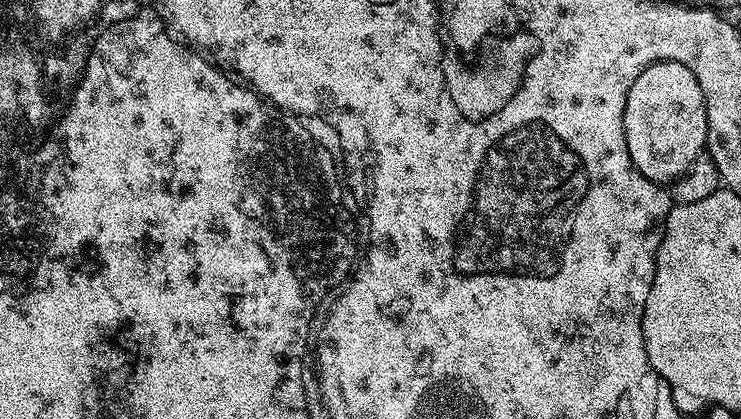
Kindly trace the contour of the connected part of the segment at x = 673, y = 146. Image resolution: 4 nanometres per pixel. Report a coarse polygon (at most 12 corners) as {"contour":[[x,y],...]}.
{"contour":[[649,63],[623,130],[645,179],[670,184],[705,151],[705,98],[689,68]]}

